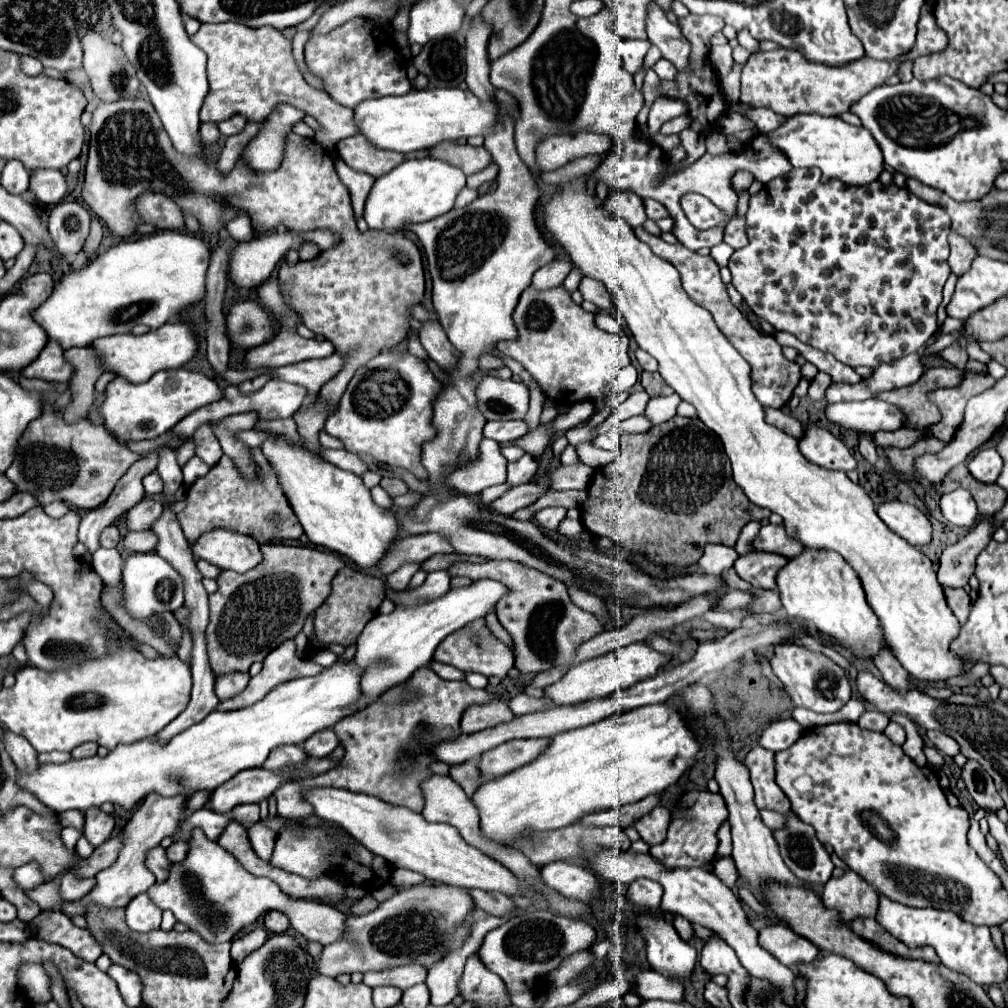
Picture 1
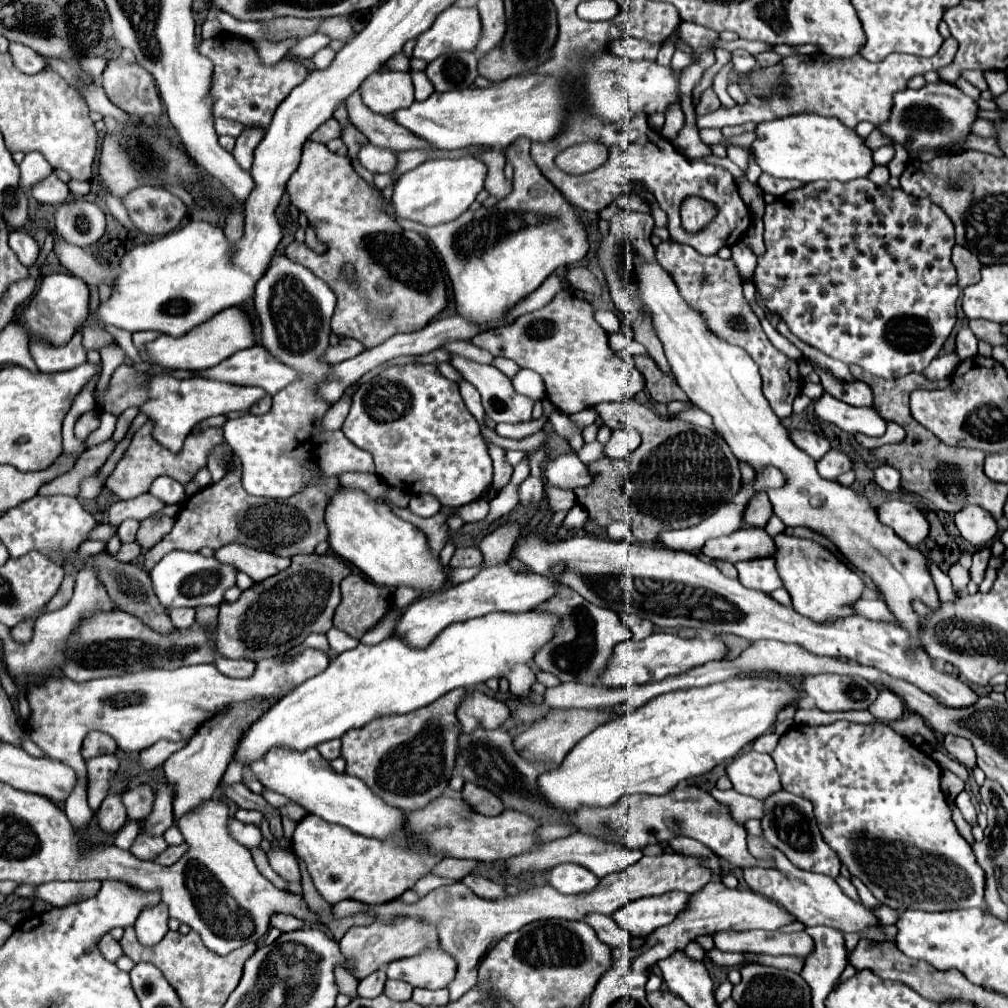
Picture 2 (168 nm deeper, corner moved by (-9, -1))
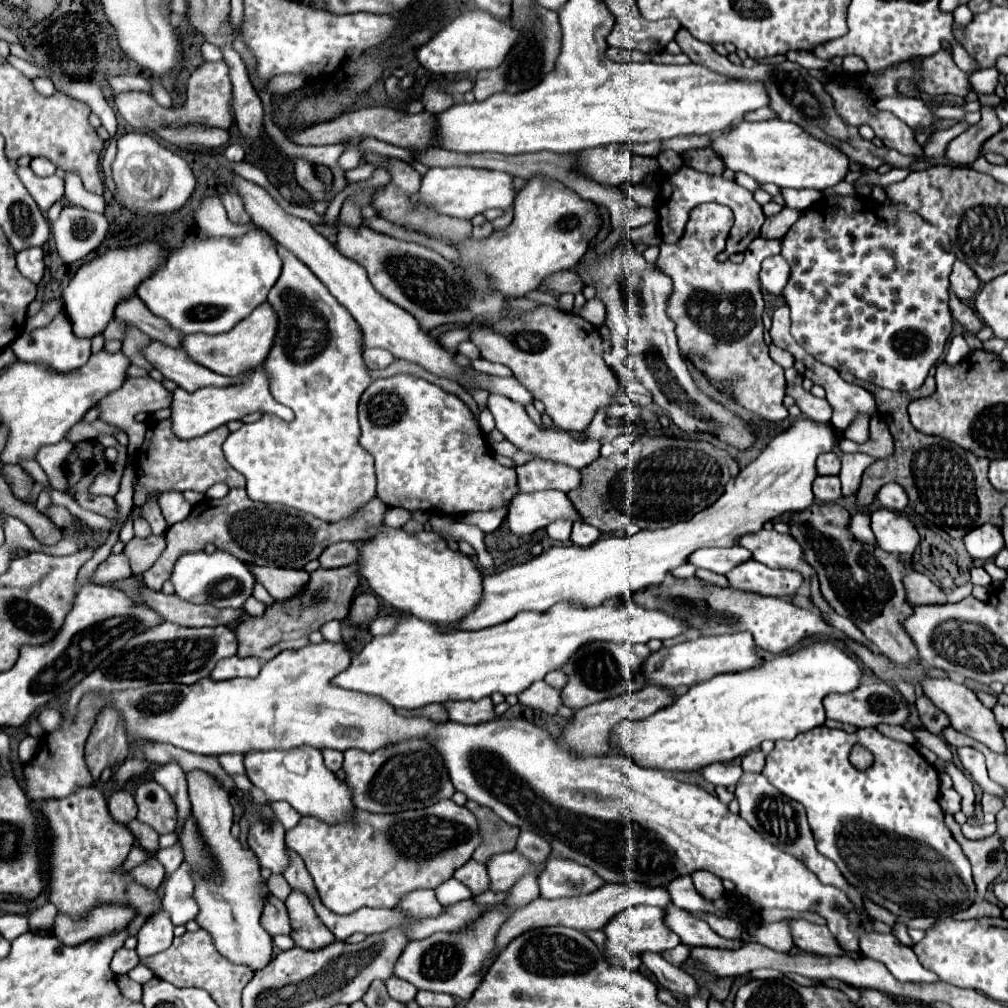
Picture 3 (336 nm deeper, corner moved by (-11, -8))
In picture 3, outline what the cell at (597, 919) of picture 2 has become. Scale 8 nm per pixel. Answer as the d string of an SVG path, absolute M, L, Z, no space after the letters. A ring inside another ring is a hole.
M645 952L641 956L641 962L657 976L659 984L671 992L677 992L677 994L683 994L683 996L693 996L697 992L697 984L695 980L681 968L669 964L667 960L661 958L661 954L655 954L655 952Z

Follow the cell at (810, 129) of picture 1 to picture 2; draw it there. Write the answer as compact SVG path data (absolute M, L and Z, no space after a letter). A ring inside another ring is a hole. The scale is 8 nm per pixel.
M797 113L773 121L763 121L755 127L755 141L749 151L755 163L769 175L781 179L799 179L803 183L811 181L851 181L857 177L867 177L875 167L871 151L863 145L865 141L851 129L845 129L835 117L821 117L815 113Z

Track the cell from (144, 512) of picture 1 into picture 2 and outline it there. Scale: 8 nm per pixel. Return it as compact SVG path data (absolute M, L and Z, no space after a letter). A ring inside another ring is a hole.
M159 517L159 519L147 519L141 523L139 531L137 531L137 543L141 545L143 553L147 549L151 549L153 545L157 545L173 527L173 519L171 517Z

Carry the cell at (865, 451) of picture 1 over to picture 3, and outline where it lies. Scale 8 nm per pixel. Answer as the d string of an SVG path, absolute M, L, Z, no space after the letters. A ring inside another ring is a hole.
M895 482L885 484L883 488L879 488L877 498L889 510L903 510L907 506L907 494L905 494L905 490L899 484L895 484Z

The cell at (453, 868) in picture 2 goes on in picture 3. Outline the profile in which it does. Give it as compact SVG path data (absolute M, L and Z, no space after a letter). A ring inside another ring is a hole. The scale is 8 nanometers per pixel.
M467 802L465 806L479 820L479 830L485 840L473 854L475 862L487 864L491 860L491 856L515 850L519 828L499 820L499 816L495 816L495 812L491 812L491 808L483 808L481 804L475 804L475 802Z

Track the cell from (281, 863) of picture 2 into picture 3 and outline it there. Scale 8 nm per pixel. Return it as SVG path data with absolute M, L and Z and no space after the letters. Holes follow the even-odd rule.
M291 890L285 904L291 916L291 928L293 928L291 938L295 940L295 946L301 946L305 950L317 950L335 940L335 936L325 928L325 924L315 914L313 904L305 892Z

